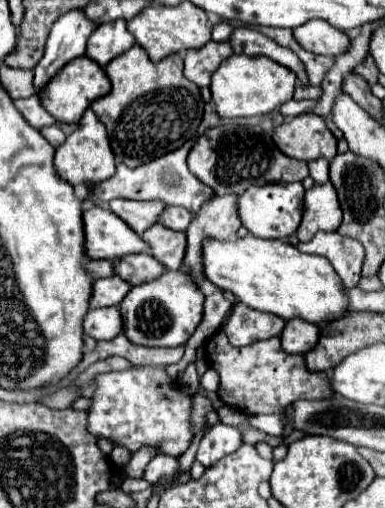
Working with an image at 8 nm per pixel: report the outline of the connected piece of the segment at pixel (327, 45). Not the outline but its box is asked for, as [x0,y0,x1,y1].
[294,19,350,57]

